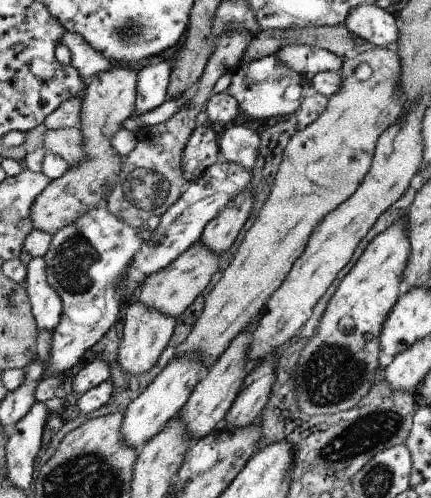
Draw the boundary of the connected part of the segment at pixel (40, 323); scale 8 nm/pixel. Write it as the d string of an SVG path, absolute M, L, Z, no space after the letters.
M37 256L27 263L23 285L37 330L52 331L58 323L62 304L58 294L47 282L43 257Z

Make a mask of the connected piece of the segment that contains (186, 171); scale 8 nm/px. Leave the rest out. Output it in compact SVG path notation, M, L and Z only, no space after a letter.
M207 125L195 127L189 135L181 156L181 172L185 182L193 182L205 168L217 163L218 141Z

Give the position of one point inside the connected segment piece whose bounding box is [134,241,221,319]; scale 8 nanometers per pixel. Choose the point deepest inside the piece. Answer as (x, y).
(171, 291)

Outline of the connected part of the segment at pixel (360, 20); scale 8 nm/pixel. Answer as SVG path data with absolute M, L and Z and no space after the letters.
M359 4L352 8L343 24L357 41L381 48L394 48L397 42L397 21L374 4Z

